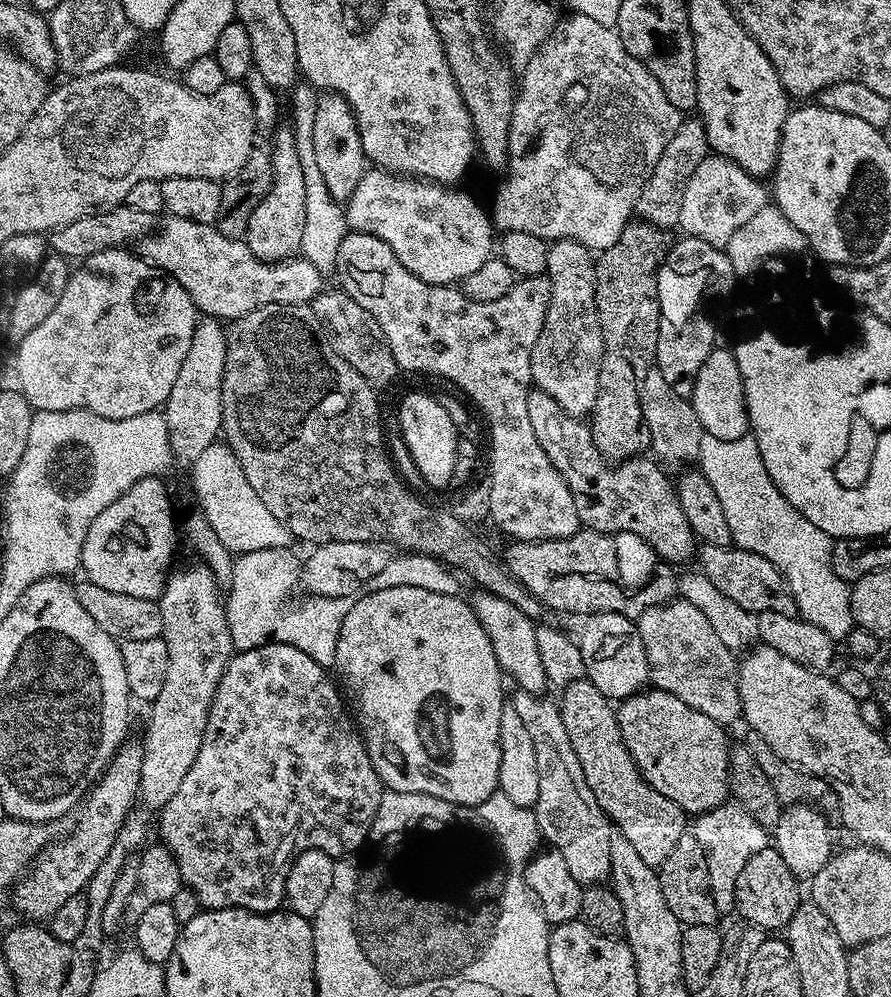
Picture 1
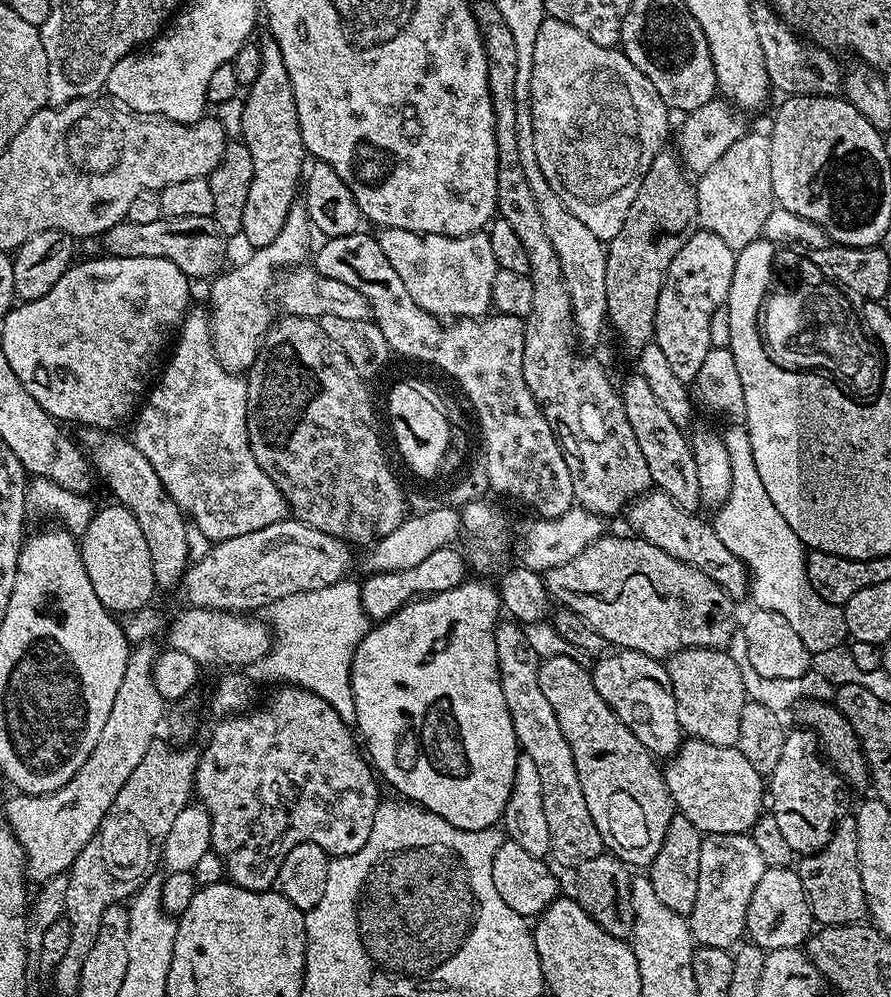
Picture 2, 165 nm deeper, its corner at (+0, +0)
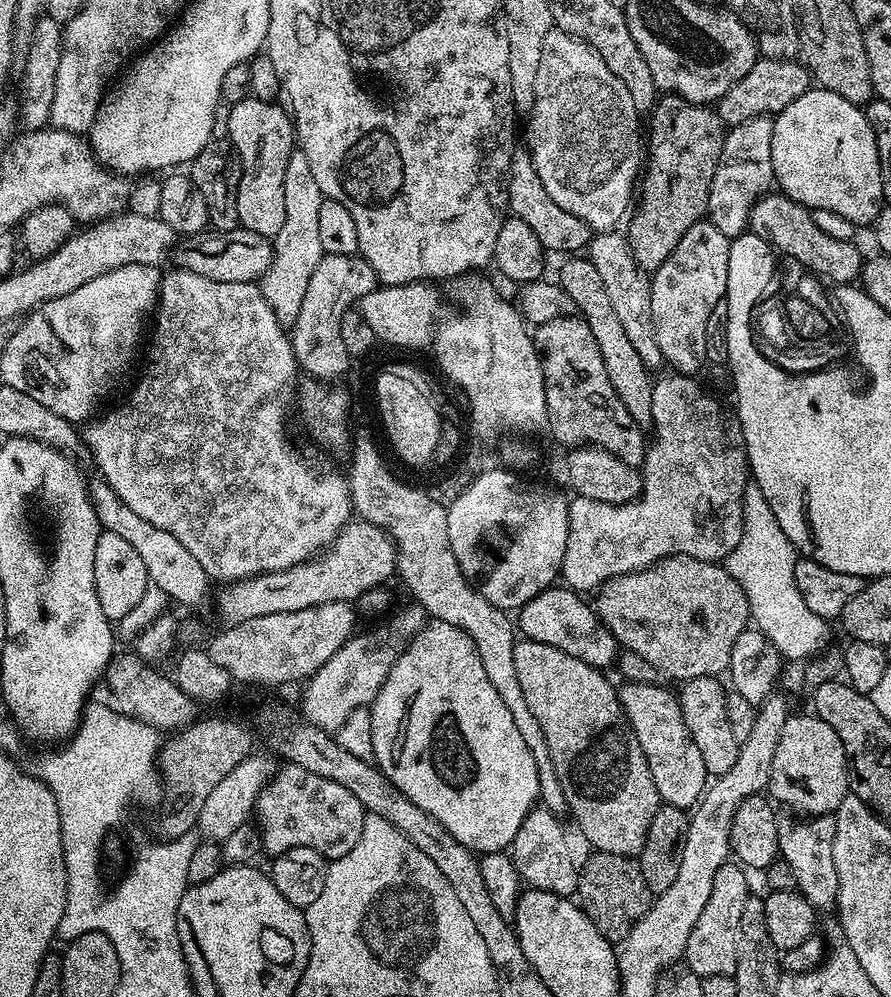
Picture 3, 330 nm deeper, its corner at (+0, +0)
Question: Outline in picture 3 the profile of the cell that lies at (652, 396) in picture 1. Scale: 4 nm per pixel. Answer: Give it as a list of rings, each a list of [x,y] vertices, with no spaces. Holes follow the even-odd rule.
[[[620,230],[595,233],[592,241],[588,243],[586,255],[598,269],[598,275],[601,276],[609,294],[610,303],[614,305],[614,310],[626,329],[634,350],[638,350],[638,358],[642,358],[642,362],[649,366],[663,365],[664,356],[658,350],[658,338],[654,334],[652,281],[649,273],[638,266],[627,235]]]

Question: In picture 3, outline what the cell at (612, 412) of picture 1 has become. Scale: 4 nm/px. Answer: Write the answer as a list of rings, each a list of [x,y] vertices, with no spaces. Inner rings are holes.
[[[664,94],[651,109],[652,129],[646,132],[646,167],[642,172],[644,190],[639,191],[640,209],[631,213],[626,235],[638,266],[651,274],[682,242],[682,234],[705,219],[710,182],[722,154],[726,135],[719,111],[695,104],[681,96]]]

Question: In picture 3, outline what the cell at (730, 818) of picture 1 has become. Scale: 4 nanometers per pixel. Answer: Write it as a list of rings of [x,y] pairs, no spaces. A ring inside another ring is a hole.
[[[739,863],[723,864],[714,874],[714,888],[710,890],[710,898],[706,898],[706,906],[702,906],[702,914],[694,922],[694,930],[690,930],[690,938],[686,942],[683,963],[695,976],[727,976],[736,970],[736,947],[738,946],[738,921],[742,918],[742,906],[750,898],[748,892],[748,876]]]

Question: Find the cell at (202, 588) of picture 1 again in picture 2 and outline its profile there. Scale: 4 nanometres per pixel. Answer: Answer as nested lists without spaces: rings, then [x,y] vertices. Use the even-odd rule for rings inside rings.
[[[85,427],[81,432],[84,433],[78,436],[79,443],[90,455],[95,471],[104,475],[109,490],[116,495],[113,496],[115,503],[130,510],[130,514],[138,518],[138,526],[142,526],[146,546],[150,549],[150,566],[154,566],[157,585],[161,589],[172,588],[175,584],[177,587],[190,567],[187,552],[187,532],[190,524],[184,512],[170,498],[154,466],[146,462],[146,458],[131,439],[124,437],[123,440],[122,437],[115,436],[115,431],[102,428]]]

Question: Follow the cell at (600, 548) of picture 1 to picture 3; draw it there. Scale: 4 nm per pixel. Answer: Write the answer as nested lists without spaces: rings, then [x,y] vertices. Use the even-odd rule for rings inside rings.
[[[667,556],[648,568],[606,581],[595,598],[594,609],[621,649],[646,658],[646,662],[650,662],[650,666],[654,666],[654,670],[658,670],[661,677],[669,676],[678,682],[703,676],[719,677],[727,673],[734,642],[738,634],[742,634],[750,624],[746,594],[742,586],[734,582],[727,567],[720,562],[689,556]]]

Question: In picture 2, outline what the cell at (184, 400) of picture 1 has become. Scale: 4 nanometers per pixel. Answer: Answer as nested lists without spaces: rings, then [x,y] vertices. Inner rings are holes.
[[[302,202],[294,203],[290,206],[290,214],[286,214],[286,226],[278,233],[278,238],[270,242],[270,246],[262,246],[255,249],[237,268],[221,271],[219,275],[211,281],[212,289],[208,292],[208,300],[212,303],[210,307],[210,319],[212,321],[212,349],[216,351],[216,357],[220,359],[225,368],[232,370],[237,366],[235,364],[244,364],[250,366],[256,361],[257,354],[260,353],[260,345],[264,343],[264,335],[268,333],[269,328],[274,323],[272,308],[268,305],[268,291],[272,288],[272,275],[276,268],[283,269],[285,266],[300,266],[309,259],[310,249],[313,247],[312,236],[313,229],[310,227],[308,218],[308,208]]]

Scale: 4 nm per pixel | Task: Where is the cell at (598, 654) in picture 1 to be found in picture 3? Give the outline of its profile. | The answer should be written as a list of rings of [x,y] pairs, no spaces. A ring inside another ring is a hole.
[[[621,683],[618,688],[620,709],[624,712],[632,732],[638,738],[638,746],[646,754],[654,786],[661,801],[675,808],[691,809],[706,791],[710,775],[702,762],[701,753],[695,745],[694,738],[688,733],[683,721],[680,702],[675,691],[662,688],[661,683],[634,684]]]

